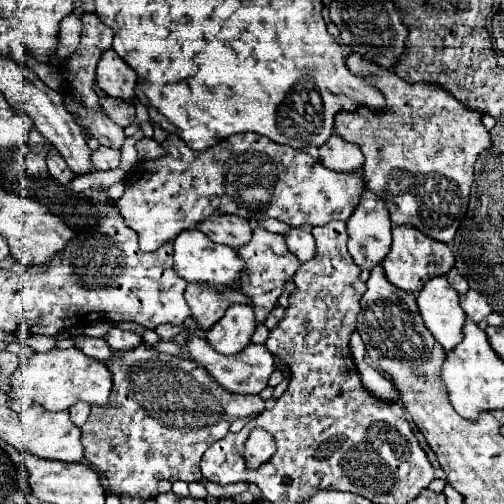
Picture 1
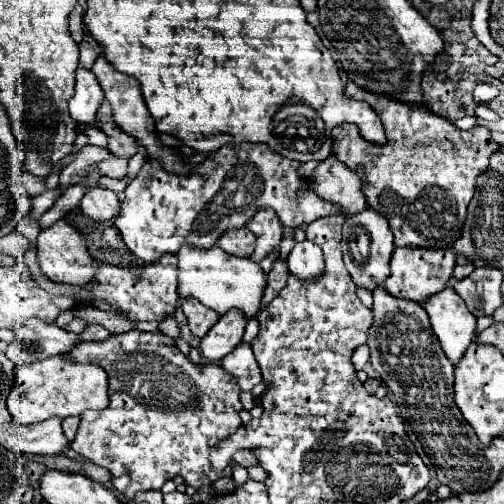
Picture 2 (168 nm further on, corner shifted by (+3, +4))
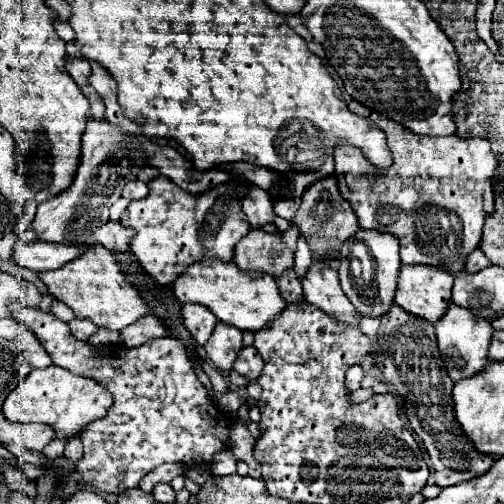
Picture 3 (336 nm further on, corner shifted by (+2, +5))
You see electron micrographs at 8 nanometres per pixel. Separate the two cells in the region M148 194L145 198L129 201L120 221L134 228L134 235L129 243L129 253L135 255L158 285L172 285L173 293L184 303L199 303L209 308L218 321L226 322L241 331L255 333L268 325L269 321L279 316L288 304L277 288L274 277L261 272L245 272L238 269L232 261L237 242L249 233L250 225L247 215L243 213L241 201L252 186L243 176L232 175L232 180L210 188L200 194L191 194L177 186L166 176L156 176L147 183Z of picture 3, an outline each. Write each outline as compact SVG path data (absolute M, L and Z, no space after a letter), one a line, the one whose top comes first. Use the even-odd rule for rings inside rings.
M232 175L232 180L200 194L191 194L166 176L156 176L147 183L145 198L129 201L120 221L134 228L129 253L135 255L158 285L173 285L187 266L206 258L232 261L237 242L249 233L247 215L241 201L252 186L243 176Z
M206 258L195 262L193 265L187 266L182 274L174 280L172 285L173 293L179 301L184 303L199 303L209 308L210 312L218 319L218 321L226 322L241 331L249 330L255 333L257 330L268 325L269 321L279 316L288 304L277 288L274 277L270 274L261 272L245 272L238 269L235 261L221 261L220 258Z

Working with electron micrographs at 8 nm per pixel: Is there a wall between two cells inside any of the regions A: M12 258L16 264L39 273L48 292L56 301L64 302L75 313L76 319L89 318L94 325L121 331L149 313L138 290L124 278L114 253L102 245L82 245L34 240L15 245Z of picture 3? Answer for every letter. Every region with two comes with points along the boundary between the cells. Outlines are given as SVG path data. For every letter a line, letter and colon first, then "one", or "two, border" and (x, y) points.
A: two, border (80, 245), (80, 251), (71, 260), (40, 274)

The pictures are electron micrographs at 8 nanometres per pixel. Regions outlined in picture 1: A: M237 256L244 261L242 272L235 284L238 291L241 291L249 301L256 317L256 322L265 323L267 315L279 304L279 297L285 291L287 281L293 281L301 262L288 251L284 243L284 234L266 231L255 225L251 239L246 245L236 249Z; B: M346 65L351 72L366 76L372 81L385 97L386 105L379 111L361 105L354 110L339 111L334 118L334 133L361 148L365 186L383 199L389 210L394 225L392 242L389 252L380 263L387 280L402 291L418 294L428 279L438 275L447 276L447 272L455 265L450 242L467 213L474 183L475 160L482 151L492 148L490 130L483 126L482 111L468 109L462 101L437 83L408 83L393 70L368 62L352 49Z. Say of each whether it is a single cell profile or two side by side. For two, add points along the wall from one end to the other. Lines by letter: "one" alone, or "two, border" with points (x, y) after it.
A: one
B: two, border (394, 225), (415, 226), (430, 238), (449, 244)

